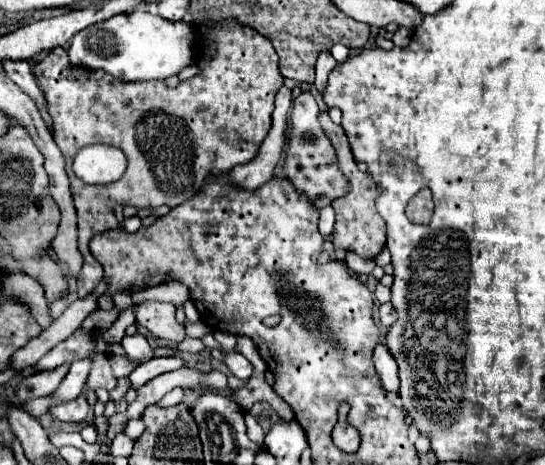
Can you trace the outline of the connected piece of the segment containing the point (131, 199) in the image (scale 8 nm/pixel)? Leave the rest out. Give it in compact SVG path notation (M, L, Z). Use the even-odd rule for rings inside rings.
M223 19L221 23L201 23L197 25L199 45L197 51L205 53L207 59L195 61L199 73L187 81L181 81L175 89L167 89L164 81L109 81L109 75L101 69L75 67L67 61L67 49L55 47L49 55L35 65L37 81L41 83L43 95L49 103L49 115L53 119L53 139L65 157L65 169L71 181L71 193L75 199L77 219L79 219L79 249L85 257L81 275L77 279L77 295L87 297L103 279L101 263L89 253L89 241L97 233L117 229L113 205L133 205L137 209L155 209L159 205L177 207L191 199L205 183L207 175L225 175L239 163L247 163L257 155L257 149L271 129L273 101L283 85L283 75L279 73L279 61L269 39L253 31L253 27L237 23L237 19ZM91 143L107 143L119 147L129 165L123 179L109 185L87 185L71 173L71 163L75 153Z

